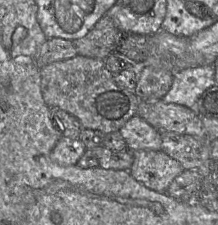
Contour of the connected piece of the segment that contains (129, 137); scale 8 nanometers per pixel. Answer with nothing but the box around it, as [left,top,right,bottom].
[119,114,162,151]

